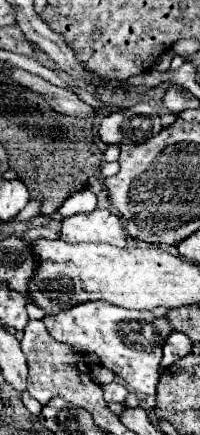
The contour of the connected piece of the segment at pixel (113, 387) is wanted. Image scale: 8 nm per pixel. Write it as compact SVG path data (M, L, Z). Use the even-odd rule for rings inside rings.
M118 382L104 384L104 398L106 398L106 402L120 402L120 404L124 404L124 400L126 400L128 394L130 394L128 388L122 386L122 384L118 384Z

